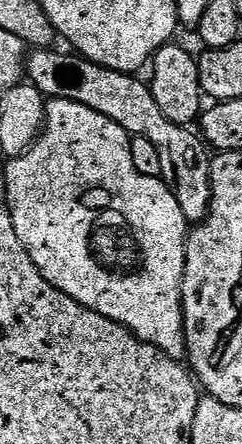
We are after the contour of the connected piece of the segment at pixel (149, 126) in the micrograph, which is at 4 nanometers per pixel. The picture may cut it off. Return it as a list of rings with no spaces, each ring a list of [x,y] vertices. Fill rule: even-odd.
[[[33,50],[28,53],[28,83],[34,84],[47,98],[79,102],[111,118],[119,126],[123,126],[130,137],[142,136],[155,142],[167,157],[171,172],[173,168],[172,183],[175,185],[177,201],[186,221],[193,226],[200,224],[209,214],[209,203],[213,197],[213,161],[206,141],[196,131],[193,133],[188,127],[171,122],[171,118],[167,118],[167,114],[163,114],[163,110],[159,108],[159,102],[153,96],[153,89],[146,81],[144,84],[125,72],[116,72],[113,69],[116,67],[106,66],[96,60],[87,60],[80,54],[68,56],[65,52],[53,51]]]

